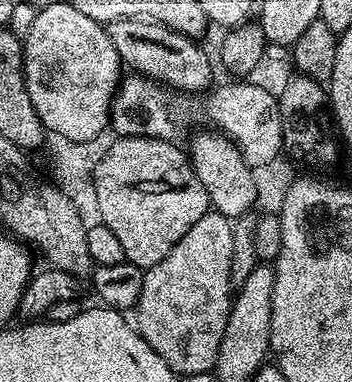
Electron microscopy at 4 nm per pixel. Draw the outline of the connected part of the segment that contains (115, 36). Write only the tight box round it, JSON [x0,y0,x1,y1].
[108,18,214,95]

